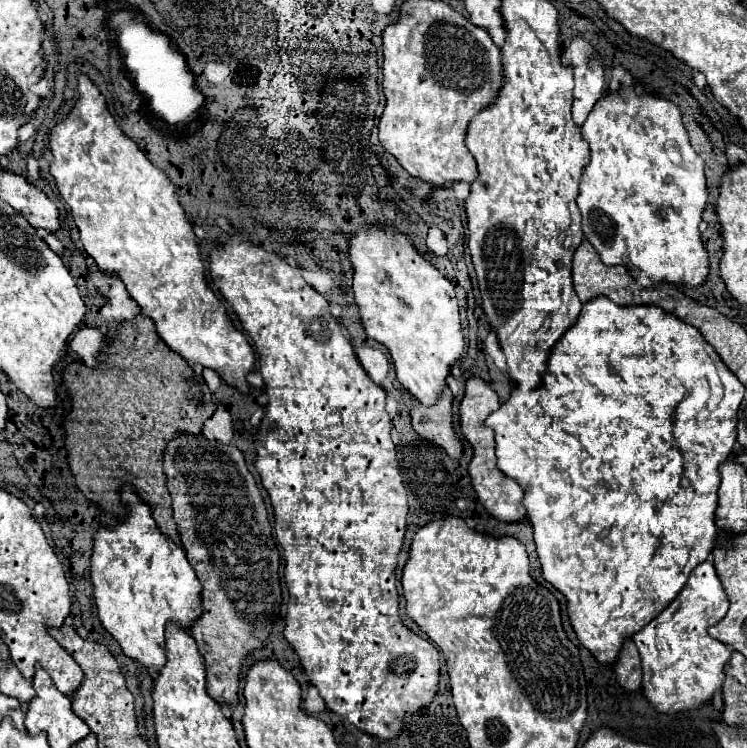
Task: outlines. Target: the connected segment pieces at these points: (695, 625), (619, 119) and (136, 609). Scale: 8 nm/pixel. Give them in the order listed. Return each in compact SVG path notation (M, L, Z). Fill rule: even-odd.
M705 561L689 575L677 599L661 611L657 619L633 635L633 643L641 655L643 695L659 713L673 715L699 709L723 689L723 667L731 659L731 649L709 637L707 629L725 617L727 607L729 601L715 567L711 561Z
M633 87L617 93L605 93L581 125L581 137L589 143L591 161L585 167L577 205L585 239L597 249L605 265L625 265L629 275L641 287L671 283L675 287L701 287L709 275L709 253L699 235L701 213L709 191L703 175L703 159L689 145L687 129L681 121L679 107L651 93L637 95Z
M127 485L123 489L123 503L127 503L127 519L119 521L115 529L99 527L95 535L91 581L95 587L97 615L129 659L147 671L155 669L159 673L165 665L167 623L189 631L201 617L201 583L185 551L157 529L151 509Z

